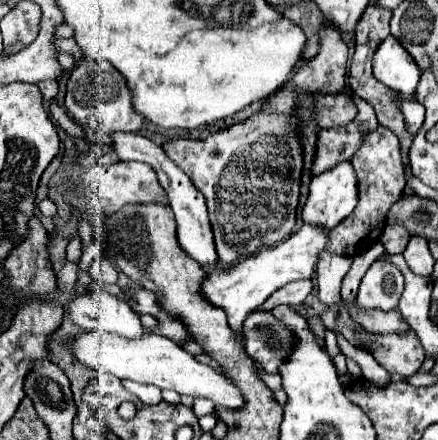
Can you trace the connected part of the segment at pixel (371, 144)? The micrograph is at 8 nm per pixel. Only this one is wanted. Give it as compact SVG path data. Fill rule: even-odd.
M377 126L373 132L365 134L365 140L361 142L361 148L351 158L353 170L357 172L357 192L359 202L355 212L351 212L333 232L329 234L329 248L325 248L331 254L339 256L357 256L361 246L359 244L375 244L385 228L385 218L389 208L401 198L401 192L407 184L403 162L399 156L399 140L393 132L389 132L385 126Z

